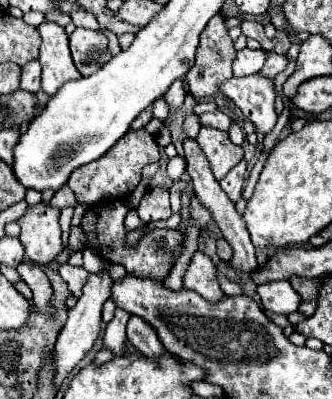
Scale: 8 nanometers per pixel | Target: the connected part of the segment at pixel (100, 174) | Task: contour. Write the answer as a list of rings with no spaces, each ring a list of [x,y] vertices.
[[[146,130],[128,132],[126,136],[122,136],[122,140],[118,140],[118,144],[114,144],[114,148],[110,148],[110,152],[106,152],[106,156],[102,156],[102,160],[94,160],[94,164],[86,164],[78,168],[78,172],[72,172],[68,186],[78,196],[78,202],[88,206],[98,204],[100,200],[106,198],[122,198],[128,196],[138,186],[142,178],[142,168],[146,164],[158,162],[158,158],[160,148],[152,134],[148,134]]]

